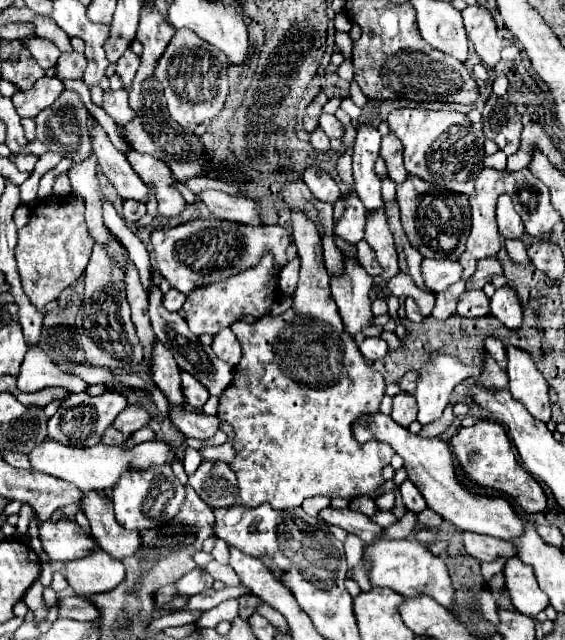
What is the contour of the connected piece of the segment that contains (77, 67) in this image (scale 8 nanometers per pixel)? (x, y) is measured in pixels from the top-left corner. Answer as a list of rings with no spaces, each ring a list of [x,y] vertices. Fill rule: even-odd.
[[[79,52],[61,54],[55,64],[55,70],[59,80],[81,80],[85,72],[85,56]]]

